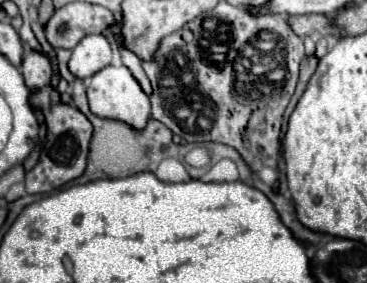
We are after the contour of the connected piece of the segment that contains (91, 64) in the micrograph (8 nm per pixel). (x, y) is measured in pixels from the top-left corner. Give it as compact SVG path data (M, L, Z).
M87 35L73 49L69 71L79 79L87 79L89 75L95 75L101 67L107 67L111 63L111 55L113 47L105 35Z

